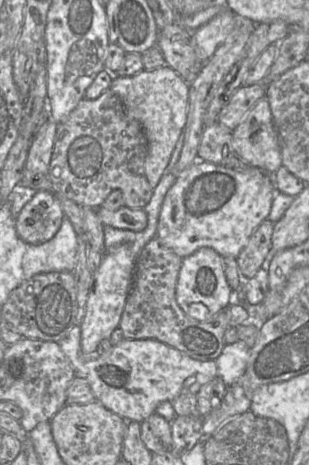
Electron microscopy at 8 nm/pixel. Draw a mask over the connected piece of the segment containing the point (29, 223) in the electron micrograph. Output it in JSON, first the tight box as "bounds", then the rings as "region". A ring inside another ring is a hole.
{"bounds":[16,191,63,245],"region":[[[38,191],[16,216],[16,233],[23,242],[40,245],[55,236],[63,219],[57,198],[48,191]]]}

